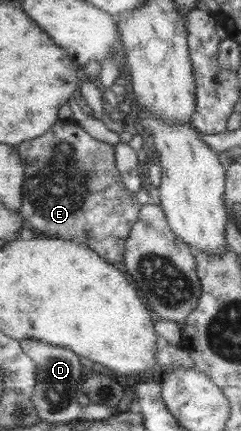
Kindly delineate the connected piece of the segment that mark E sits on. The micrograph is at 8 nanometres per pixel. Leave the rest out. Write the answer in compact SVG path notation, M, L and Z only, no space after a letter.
M65 114L47 134L21 143L17 150L23 157L26 175L23 206L19 211L24 222L43 235L86 243L110 263L121 264L127 253L127 239L140 220L143 204L139 202L137 193L130 191L123 182L115 146L94 139Z

